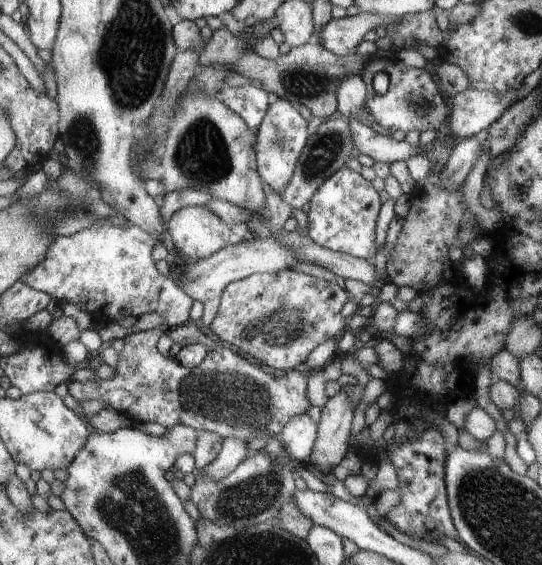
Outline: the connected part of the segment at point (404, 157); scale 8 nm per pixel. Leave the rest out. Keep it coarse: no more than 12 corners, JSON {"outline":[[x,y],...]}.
{"outline":[[359,118],[349,120],[356,154],[392,164],[428,154],[404,139],[374,132]]}

